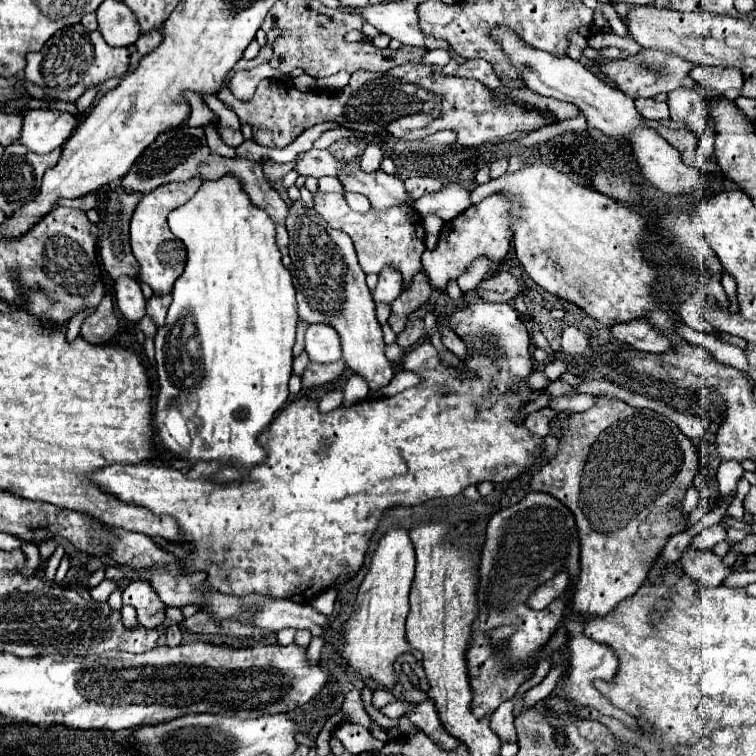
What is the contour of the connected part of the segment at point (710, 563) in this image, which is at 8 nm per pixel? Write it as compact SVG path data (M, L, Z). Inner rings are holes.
M691 546L683 552L683 558L679 562L681 562L683 572L693 582L697 582L699 588L721 586L721 582L733 572L711 550L693 550Z

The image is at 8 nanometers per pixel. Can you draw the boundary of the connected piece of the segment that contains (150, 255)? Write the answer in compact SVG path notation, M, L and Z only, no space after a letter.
M199 176L187 180L187 182L169 182L163 184L159 188L155 188L153 192L147 192L141 196L137 210L133 212L131 218L131 250L139 262L139 274L137 278L141 282L145 282L147 286L151 286L155 296L163 296L169 294L175 280L183 274L185 270L185 260L187 260L187 252L185 246L179 238L175 238L167 226L167 214L185 204L189 198L193 198L193 194L199 190L199 186L203 184L203 180Z

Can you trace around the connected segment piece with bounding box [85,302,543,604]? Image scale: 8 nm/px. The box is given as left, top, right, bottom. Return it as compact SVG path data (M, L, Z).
M475 302L469 306L459 308L453 316L451 316L451 326L457 332L457 336L465 342L465 344L473 344L473 354L469 358L465 358L465 370L475 370L477 378L469 378L469 380L459 380L455 378L457 368L449 368L445 364L439 362L439 354L433 348L431 342L419 342L419 346L415 346L401 362L401 368L407 370L415 370L417 374L423 376L423 382L417 388L407 388L395 396L389 398L371 398L371 400L363 400L355 406L351 406L349 410L337 408L329 414L321 414L317 410L317 402L309 400L309 398L301 398L301 400L293 400L289 406L285 406L279 416L271 422L269 430L263 432L263 446L267 448L267 460L255 468L255 472L251 472L251 476L247 480L243 480L243 484L211 484L211 476L219 470L217 462L199 462L195 467L191 468L187 474L181 474L180 470L173 468L165 468L165 466L151 466L151 464L113 464L107 468L99 468L95 472L85 474L87 480L91 480L93 484L97 484L103 492L119 498L125 504L133 504L133 506L143 506L147 510L151 510L157 516L173 516L177 520L177 526L183 534L183 538L193 546L193 550L189 552L189 556L181 558L181 568L183 570L201 570L207 573L207 584L210 588L227 592L227 594L249 594L249 592L259 592L265 596L275 596L275 598L287 598L293 602L301 602L301 604L309 604L315 596L319 596L319 592L329 590L329 588L339 588L341 584L345 584L349 578L353 578L365 558L365 552L369 548L369 538L373 534L373 530L377 528L377 520L381 518L381 512L389 506L415 506L421 504L429 498L453 498L459 496L467 486L471 484L479 484L479 482L511 482L515 478L519 478L527 468L531 468L535 456L539 454L539 446L543 444L543 438L537 438L535 434L531 434L529 430L523 428L523 424L513 424L511 418L513 414L525 406L525 398L529 394L529 388L525 386L525 378L531 374L533 362L529 356L529 330L527 326L519 320L517 310L511 304L493 304L493 302Z

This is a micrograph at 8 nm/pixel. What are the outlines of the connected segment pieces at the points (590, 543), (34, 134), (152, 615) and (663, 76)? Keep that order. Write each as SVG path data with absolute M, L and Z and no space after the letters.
M601 396L597 404L581 414L559 412L557 418L549 424L549 434L559 438L559 450L553 460L543 464L539 470L533 470L531 490L547 492L559 498L577 520L579 540L581 540L581 574L575 594L571 598L571 608L563 620L569 630L569 668L559 690L559 696L573 702L577 708L595 708L603 716L611 716L621 720L627 728L637 730L637 720L625 710L611 704L595 686L595 680L611 682L619 670L619 658L613 648L601 642L595 642L583 634L585 616L603 618L611 614L619 602L631 598L639 586L645 582L647 572L659 552L663 550L667 538L671 534L685 530L685 516L679 512L685 490L693 484L693 478L699 474L699 452L695 452L693 442L681 434L677 424L667 416L661 416L653 410L637 410L629 404Z
M29 110L23 120L19 144L35 154L47 154L59 148L75 128L75 116L59 110Z
M135 580L123 590L123 604L135 606L137 618L145 628L157 628L165 622L165 604L159 600L149 580Z
M641 50L635 56L625 56L619 60L605 58L605 62L595 62L595 64L607 78L611 78L617 84L617 88L621 92L627 92L627 96L631 96L631 98L639 98L639 96L653 98L655 94L669 92L677 86L683 86L687 82L689 72L695 68L693 62L687 62L665 50Z

